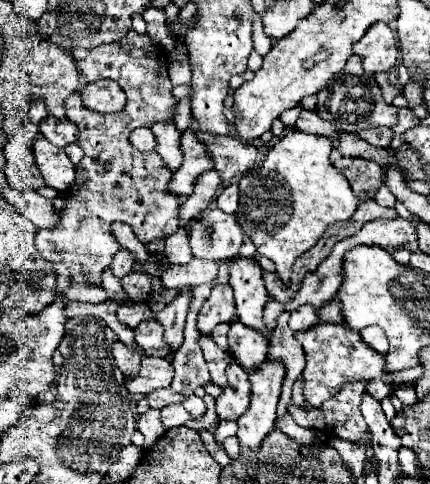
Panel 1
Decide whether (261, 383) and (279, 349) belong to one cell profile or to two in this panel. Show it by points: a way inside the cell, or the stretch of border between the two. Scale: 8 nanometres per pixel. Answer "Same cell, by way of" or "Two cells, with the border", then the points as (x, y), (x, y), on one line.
Two cells, with the border (267, 361), (281, 362), (285, 368), (285, 378), (282, 384), (281, 394), (277, 405), (277, 419)

